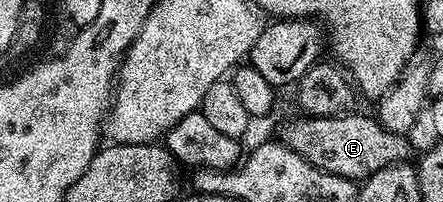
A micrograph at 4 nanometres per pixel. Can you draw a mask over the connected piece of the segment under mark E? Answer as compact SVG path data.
M348 112L328 118L299 116L296 122L285 123L277 138L317 169L352 180L366 180L381 168L408 161L412 157L407 134L394 134L382 126L378 117L366 118L359 113Z

